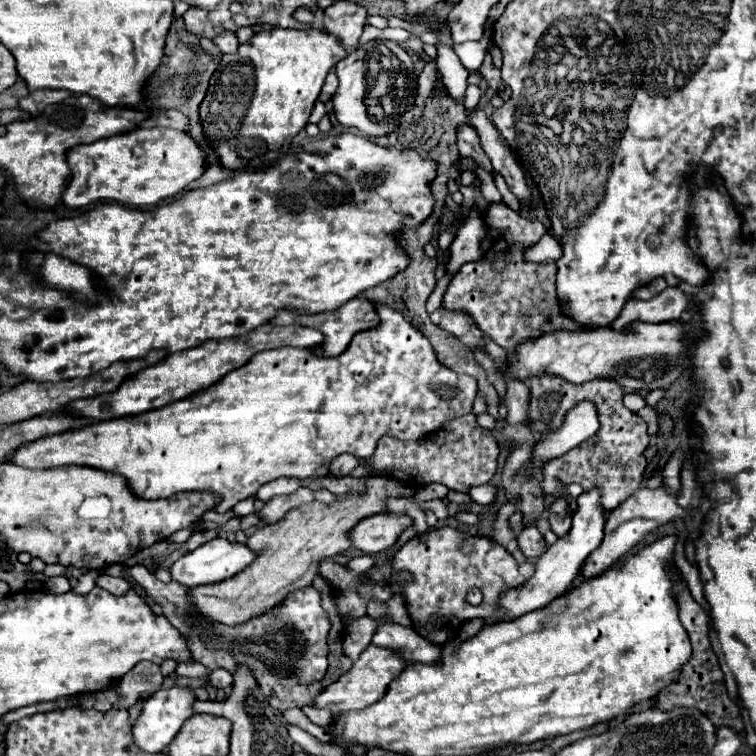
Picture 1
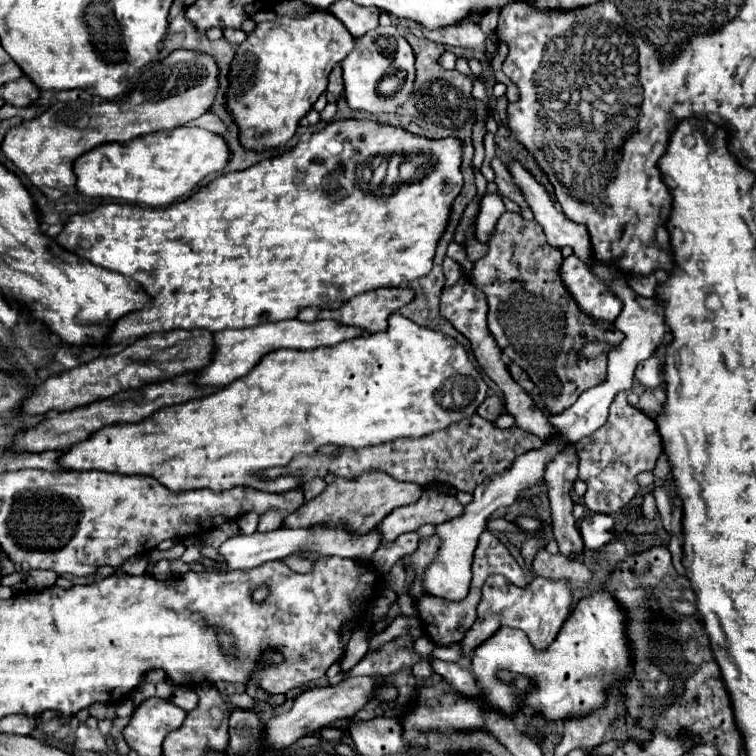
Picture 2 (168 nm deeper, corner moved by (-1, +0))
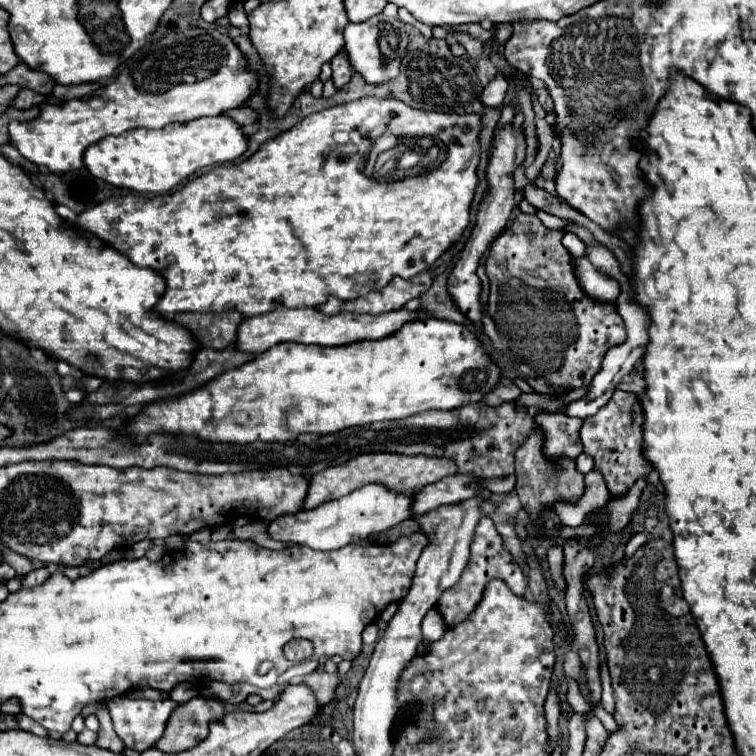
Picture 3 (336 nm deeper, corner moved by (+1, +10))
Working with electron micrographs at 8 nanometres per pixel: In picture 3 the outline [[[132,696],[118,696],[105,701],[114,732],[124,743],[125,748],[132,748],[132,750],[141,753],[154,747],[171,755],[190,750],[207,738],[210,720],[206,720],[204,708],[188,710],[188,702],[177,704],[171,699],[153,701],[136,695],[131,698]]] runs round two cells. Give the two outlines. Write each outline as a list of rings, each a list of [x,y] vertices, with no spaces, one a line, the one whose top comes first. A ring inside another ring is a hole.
[[[133,695],[118,696],[105,701],[109,710],[114,732],[124,743],[125,748],[143,752],[155,746],[160,736],[164,733],[168,718],[171,718],[172,711],[178,706],[174,700],[161,699],[157,701],[146,700],[142,697],[131,698]]]
[[[188,702],[178,704],[154,748],[170,755],[190,750],[207,738],[208,724],[204,708],[188,710]]]

